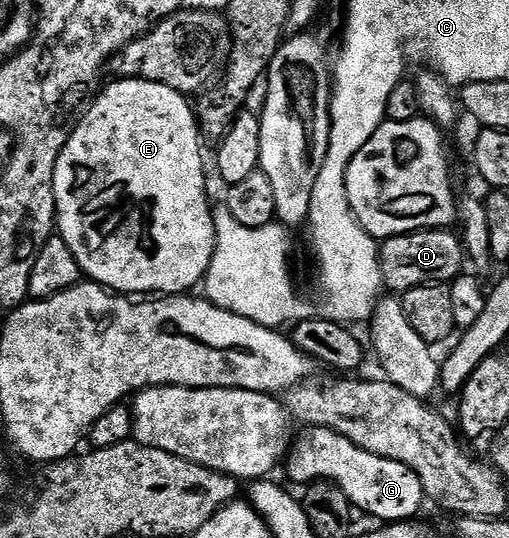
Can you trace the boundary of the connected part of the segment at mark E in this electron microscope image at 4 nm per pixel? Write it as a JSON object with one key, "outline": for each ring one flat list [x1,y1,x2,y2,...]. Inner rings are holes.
{"outline":[[125,78,122,80,112,81,112,86,100,96,99,99,92,101,86,107,83,119,78,119,74,132,69,136,69,140,65,144,65,148,61,152,61,156,57,160,57,168,55,169,55,220,57,223,58,237,65,240,65,244,69,244,69,252,73,252,73,256,77,260,80,271,90,281,99,283,100,286,112,291,118,292,124,296,183,296,191,290,195,285,202,283,207,276,207,269,213,260,213,252,215,251,215,215,213,213,212,203,207,203,207,178,203,175,203,150,199,147,201,143,201,131,199,123,196,119,195,112,190,102,184,95,177,93,173,88,165,88,165,84,157,84,156,82,146,82,140,78]]}

